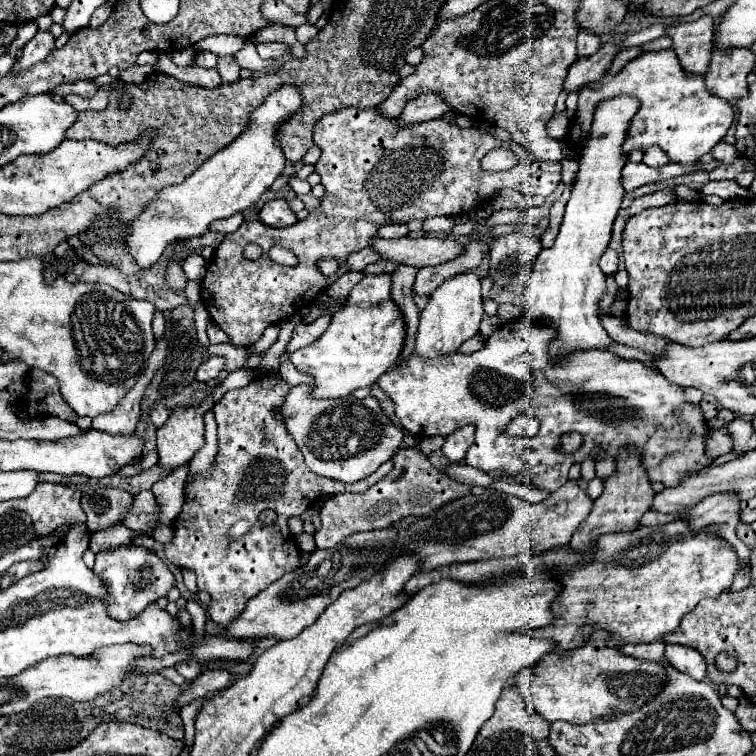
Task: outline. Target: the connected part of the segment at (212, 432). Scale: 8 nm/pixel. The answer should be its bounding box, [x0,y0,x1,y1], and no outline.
[188,410,216,478]

